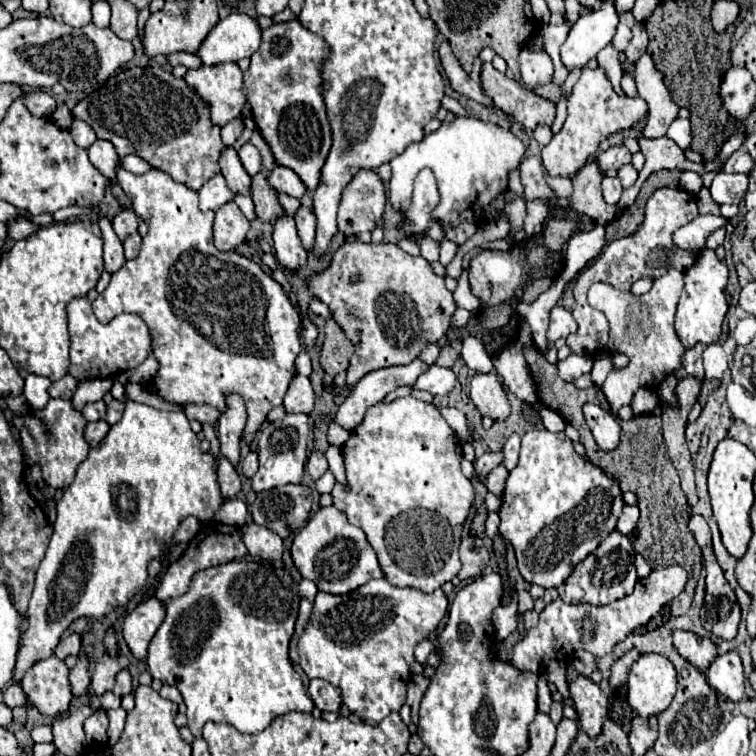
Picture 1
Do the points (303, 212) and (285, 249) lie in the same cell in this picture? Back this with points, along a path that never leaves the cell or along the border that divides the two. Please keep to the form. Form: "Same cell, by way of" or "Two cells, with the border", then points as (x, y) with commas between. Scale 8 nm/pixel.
Two cells, with the border (293, 216), (301, 243), (304, 245), (304, 248), (306, 248), (307, 251), (309, 251)

